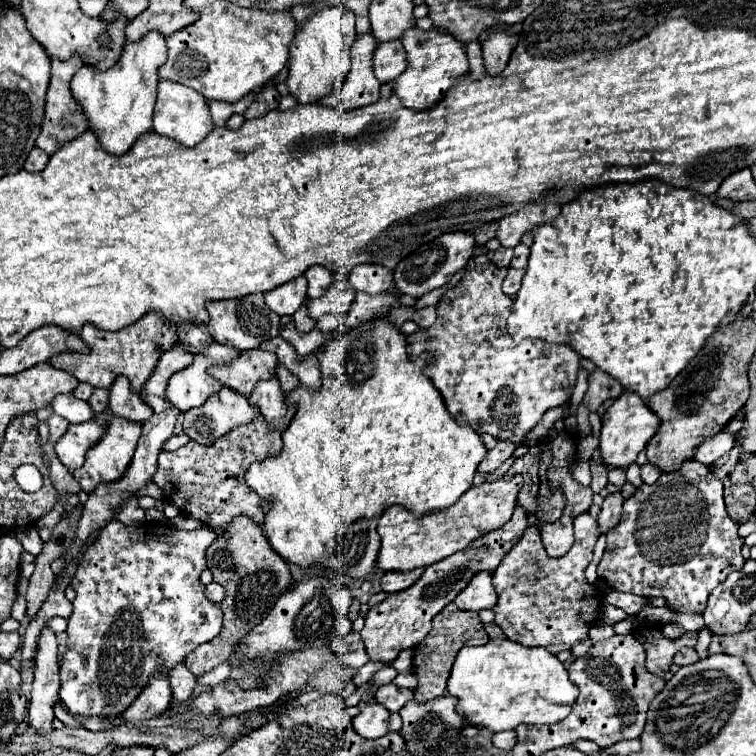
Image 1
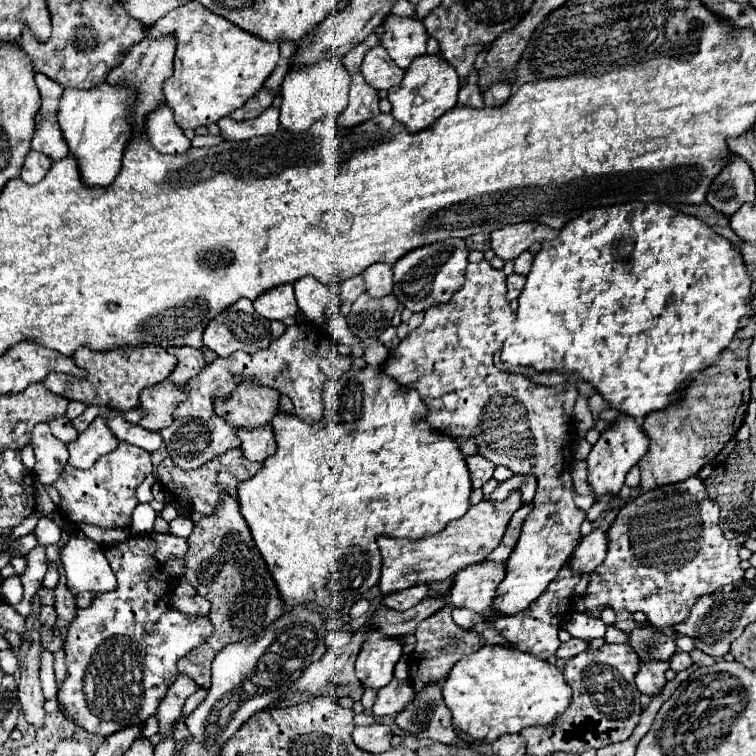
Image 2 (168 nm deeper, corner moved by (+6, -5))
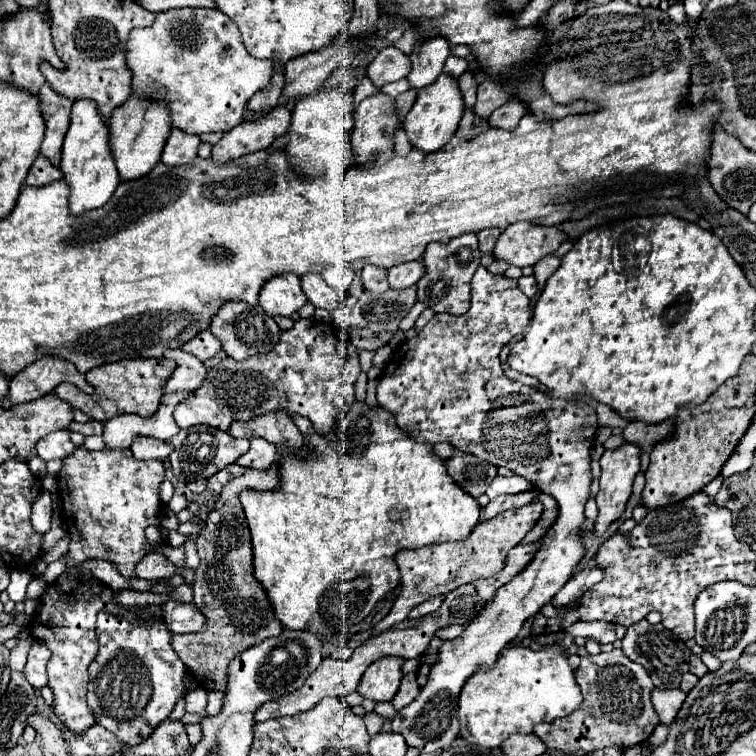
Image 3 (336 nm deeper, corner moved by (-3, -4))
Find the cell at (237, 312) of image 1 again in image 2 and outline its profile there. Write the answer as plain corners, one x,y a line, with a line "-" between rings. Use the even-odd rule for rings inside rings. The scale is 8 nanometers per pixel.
239,299
237,303
227,307
223,313
219,313
213,321
209,321
209,325
203,333
203,343
205,343
205,347
213,349
219,357
229,357
235,351
255,353
259,349
269,347
269,343
271,343
269,321
253,309
249,299

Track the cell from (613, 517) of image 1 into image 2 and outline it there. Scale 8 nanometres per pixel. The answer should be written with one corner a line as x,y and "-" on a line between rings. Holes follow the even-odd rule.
597,529
581,539
581,545
573,551
573,557
569,561
569,567
577,575
593,573
607,555
607,533
603,529

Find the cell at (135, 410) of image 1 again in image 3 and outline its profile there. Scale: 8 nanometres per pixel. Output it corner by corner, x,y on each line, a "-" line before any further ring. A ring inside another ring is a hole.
138,436
134,438
134,444
130,446
130,450
138,460
164,460
170,456
172,444
166,444
162,440
154,440
148,436
142,436
142,438

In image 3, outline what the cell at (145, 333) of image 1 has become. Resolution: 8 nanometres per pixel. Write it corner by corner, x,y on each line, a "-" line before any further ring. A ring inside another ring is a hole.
132,358
132,360
120,360
102,364
90,372
86,372
86,380
94,386
94,394
86,394
80,388
74,388
74,384
58,384
54,390
62,400
72,404
74,408
80,408
86,412
92,420
106,422
112,416
118,414
138,414
142,418
152,416
158,410
160,398
162,398
162,386
174,372
176,364
166,358

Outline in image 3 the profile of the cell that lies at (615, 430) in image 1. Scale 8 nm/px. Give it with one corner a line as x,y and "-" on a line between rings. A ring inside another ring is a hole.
622,444
622,448
606,450
600,458
602,476
600,476
600,492
598,492
598,520
594,532
598,536
622,516
624,506
632,492
634,476
640,472
640,448
634,444

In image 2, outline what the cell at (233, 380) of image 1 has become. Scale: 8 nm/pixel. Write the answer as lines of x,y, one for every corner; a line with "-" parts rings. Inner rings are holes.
249,379
229,399
215,401
215,413
233,427
257,429
269,425
279,413
279,393
271,387
253,385

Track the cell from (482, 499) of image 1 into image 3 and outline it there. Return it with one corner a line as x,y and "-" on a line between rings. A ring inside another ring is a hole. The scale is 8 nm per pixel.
534,500
522,508
514,508
510,512
502,512
490,520
482,520
478,526
474,526
474,530
470,532
470,536
466,540
430,544
430,546
422,546
418,550
400,550
394,556
398,570
400,570
400,594
398,594
392,610
372,628
370,636
376,636
378,632
390,628
392,624
406,620
408,612
420,602
424,602
432,596
444,596
462,584
474,582
480,576
492,576
498,570
502,570
510,548
520,544
520,540
526,536
526,532
540,518
540,512
542,512
542,504
538,500

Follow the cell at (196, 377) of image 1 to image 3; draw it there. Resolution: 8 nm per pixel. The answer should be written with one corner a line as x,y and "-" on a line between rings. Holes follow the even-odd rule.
298,320
292,330
282,332
280,344
268,354
248,360
220,360
196,392
182,400
174,410
180,428
208,424
228,430
234,420
250,420
272,410
286,410
310,418
316,434
328,434
338,414
348,412
354,402
354,382
360,374
358,350
352,346
344,328
320,320

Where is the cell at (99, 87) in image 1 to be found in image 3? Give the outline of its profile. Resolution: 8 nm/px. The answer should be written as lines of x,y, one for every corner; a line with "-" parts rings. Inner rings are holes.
76,100
72,106
70,128
64,138
62,162
58,166
72,190
70,214
74,216
104,206
112,198
116,186
120,184
120,174
110,152
108,136
108,124
102,120
102,116
98,116
98,106
94,104
94,100

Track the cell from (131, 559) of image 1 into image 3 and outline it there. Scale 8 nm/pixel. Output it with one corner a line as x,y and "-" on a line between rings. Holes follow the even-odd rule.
142,610
136,620
120,618
110,612
98,614
98,656
92,660
88,674
88,708
94,712
96,724
104,726
106,730
114,732
126,746
140,744
146,740
152,730
168,718
172,708
176,706
178,698
186,694
186,688
182,684
182,678
186,674
186,666
178,658
178,654
172,648
172,632
166,628
166,622
162,618
154,618
148,610

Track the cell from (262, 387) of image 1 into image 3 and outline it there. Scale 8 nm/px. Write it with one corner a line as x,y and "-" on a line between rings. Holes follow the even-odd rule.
254,438
250,440
250,450
244,456
240,456
236,464
256,468
256,470
268,470
276,460
276,454
278,454
278,446
270,444
268,440

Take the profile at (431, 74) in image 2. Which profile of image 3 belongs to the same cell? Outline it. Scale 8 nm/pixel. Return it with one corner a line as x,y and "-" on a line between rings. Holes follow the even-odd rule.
442,72
428,88
418,90
414,106
404,118
404,130
408,134
410,144
424,152
440,150
454,136
458,122
462,118
462,112
464,112
464,100
462,100
462,94
458,92
458,80

